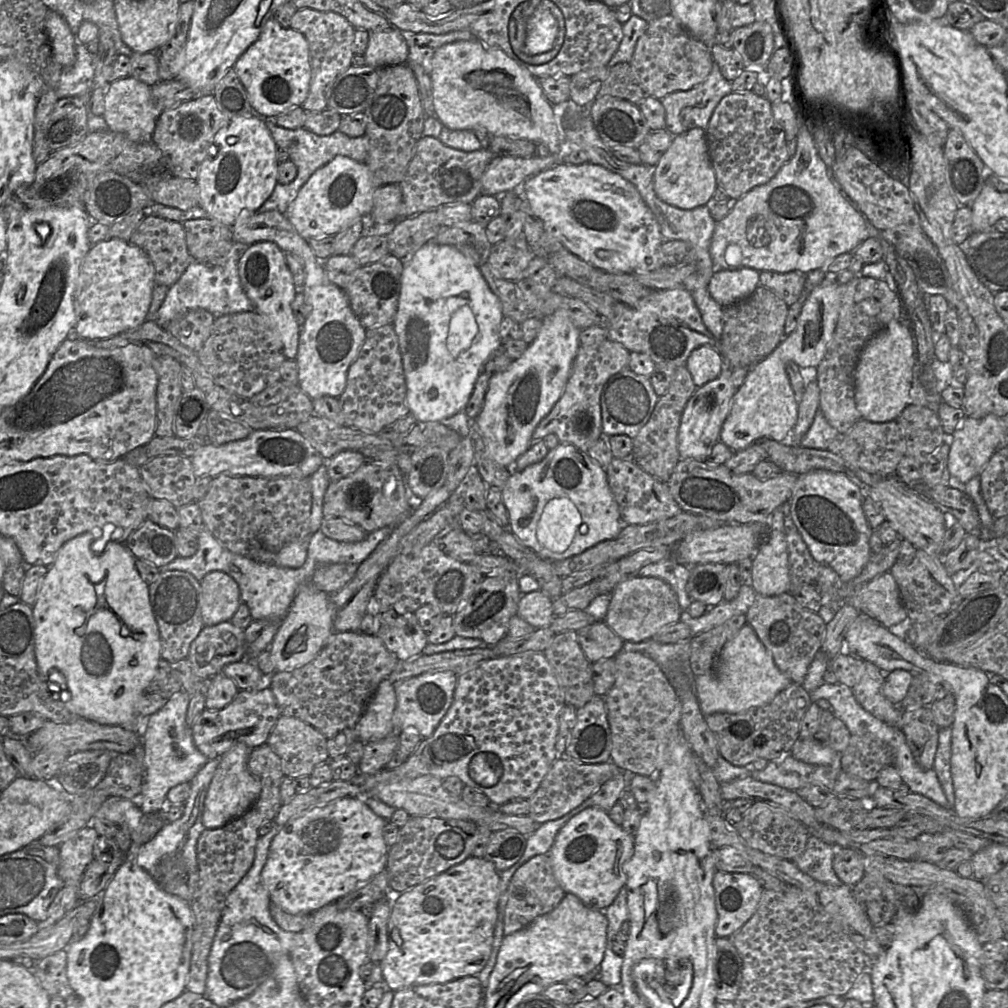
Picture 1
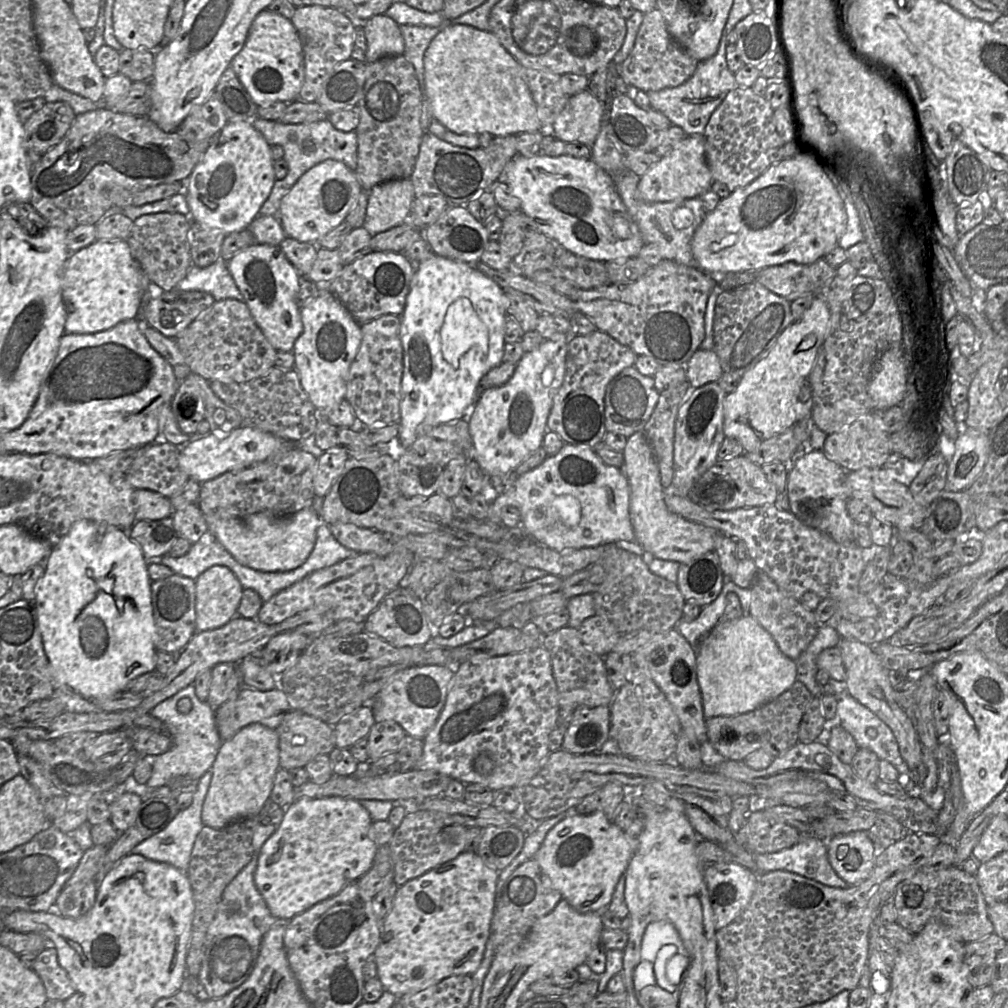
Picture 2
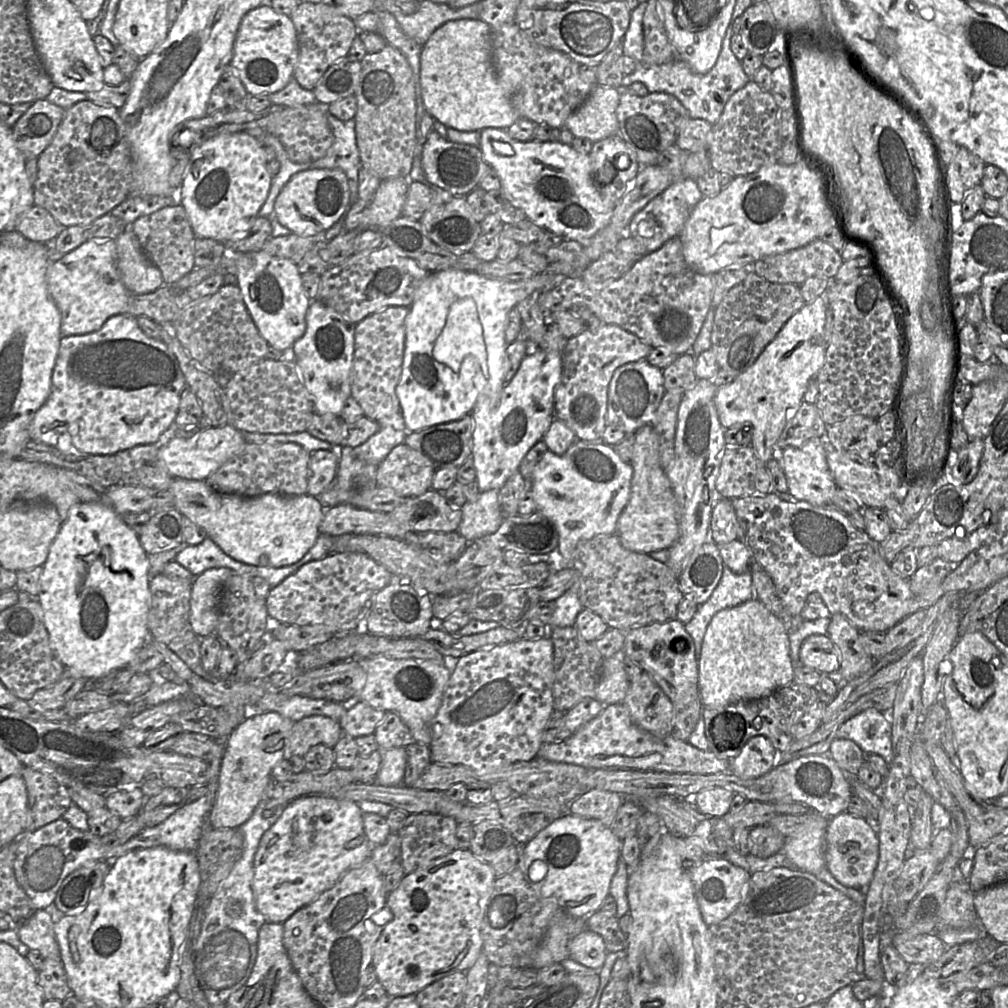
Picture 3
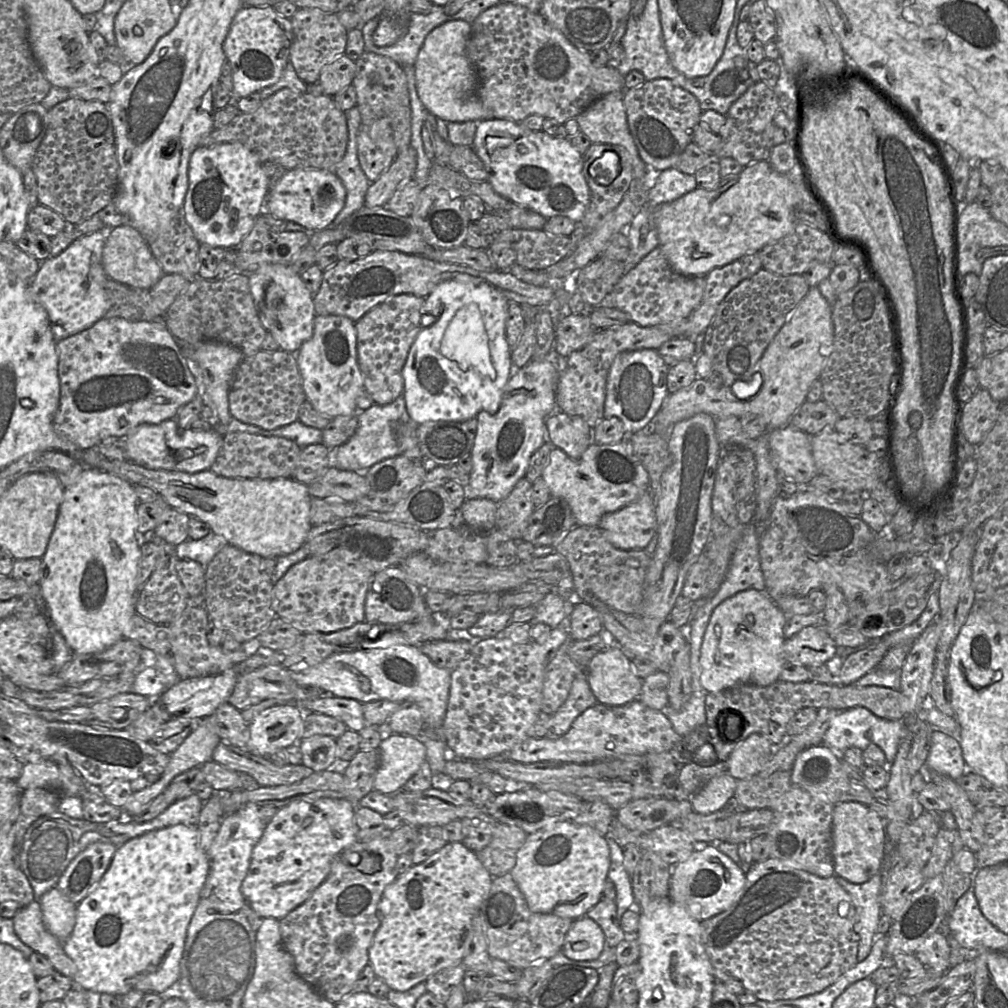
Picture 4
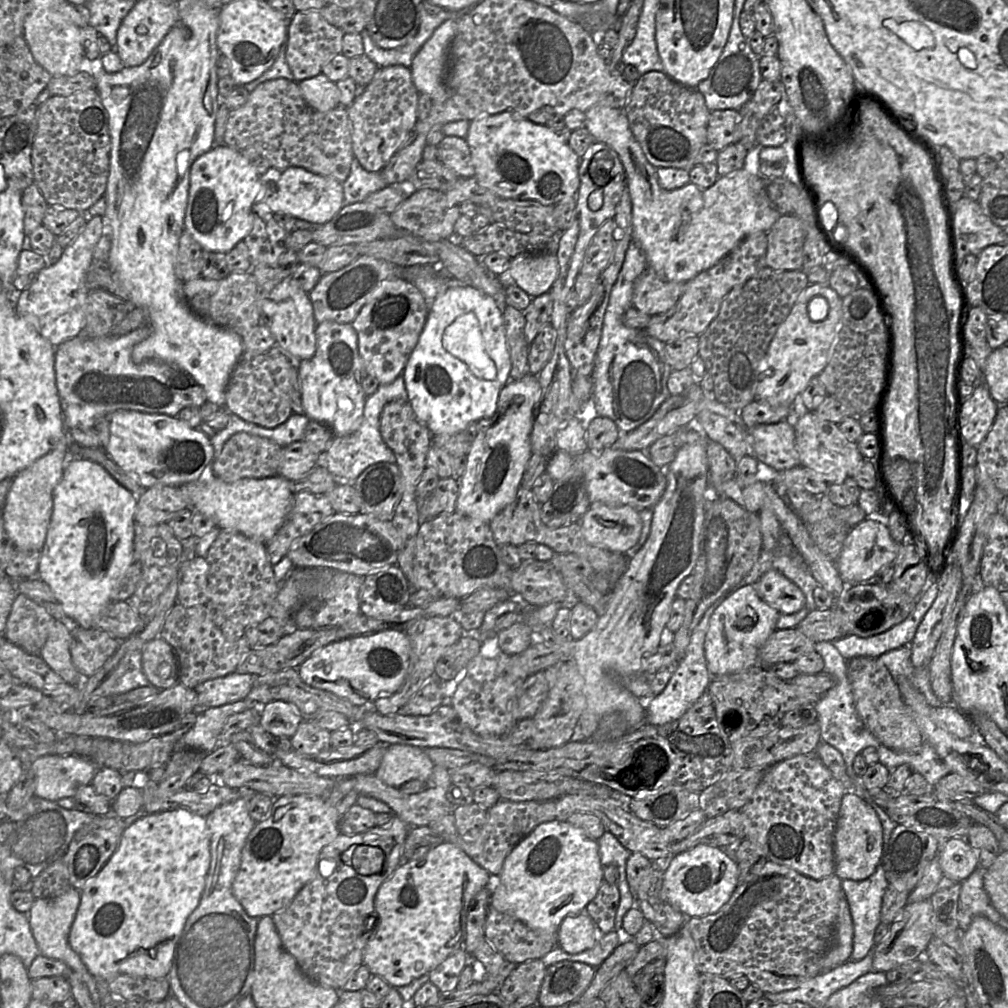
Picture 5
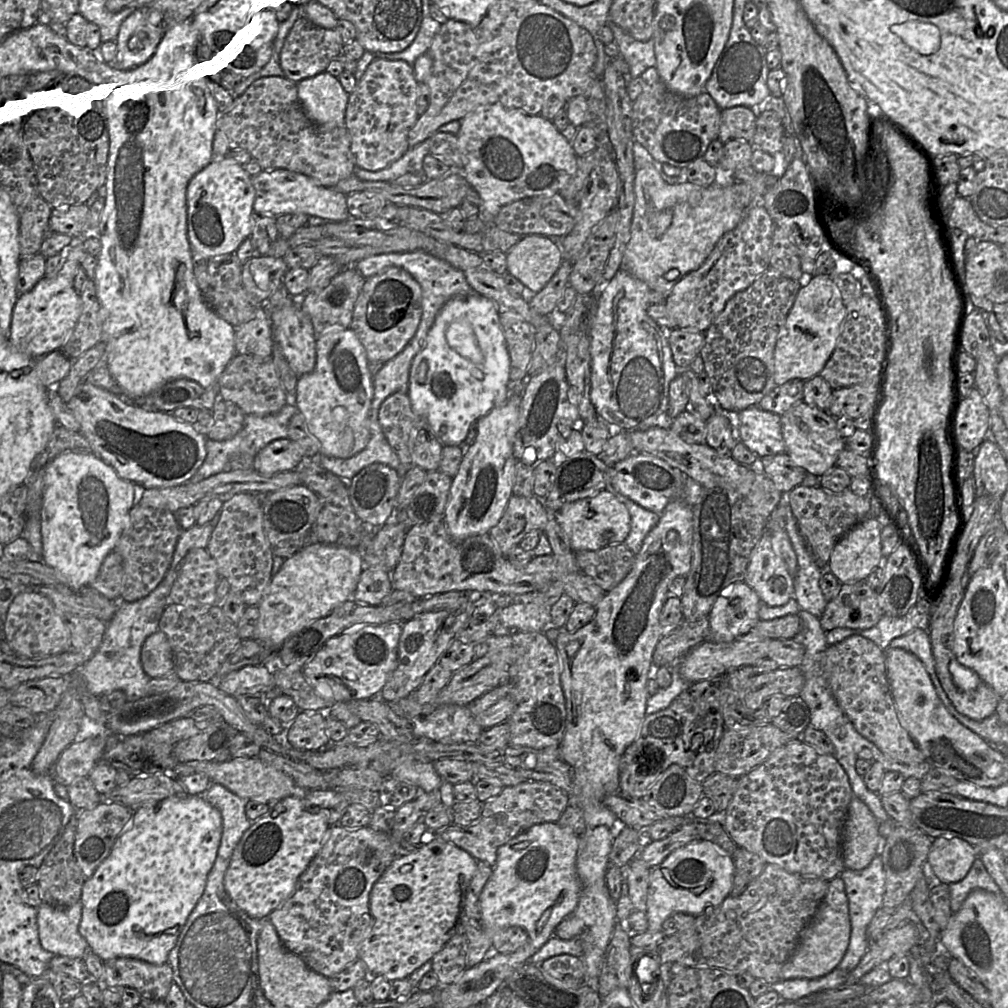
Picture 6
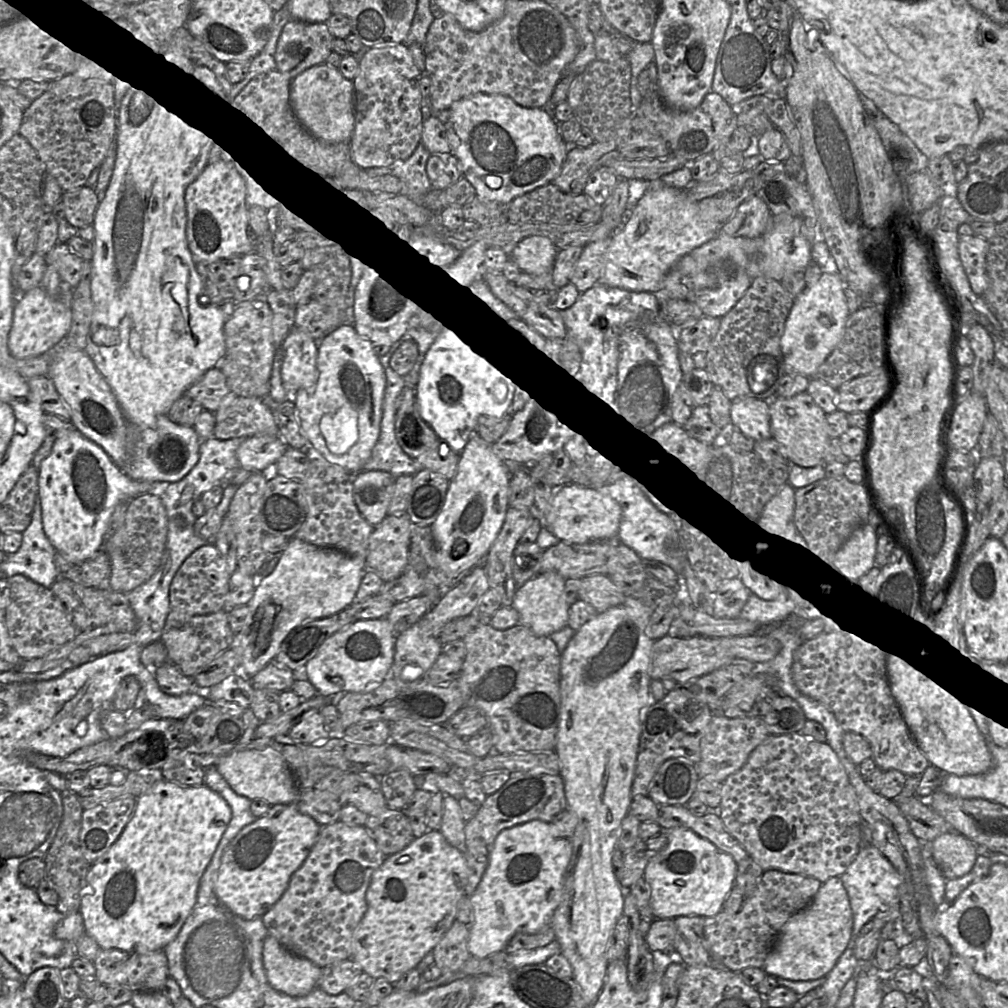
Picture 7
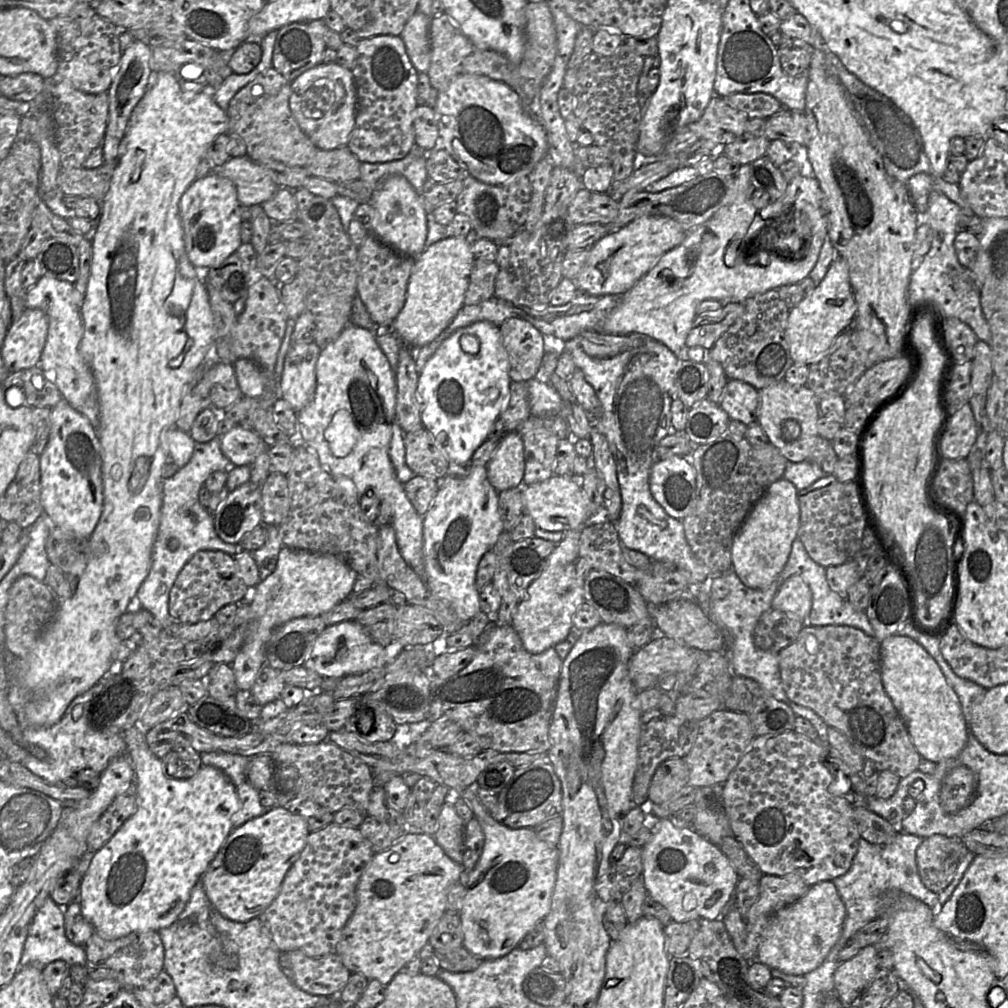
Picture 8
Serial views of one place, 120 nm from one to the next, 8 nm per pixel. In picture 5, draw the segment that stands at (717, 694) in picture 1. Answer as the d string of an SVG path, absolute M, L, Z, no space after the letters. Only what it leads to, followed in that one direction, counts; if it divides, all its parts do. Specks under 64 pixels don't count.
M753 585L736 587L711 615L704 642L707 670L712 678L757 666L758 651L776 630L780 613L759 598Z

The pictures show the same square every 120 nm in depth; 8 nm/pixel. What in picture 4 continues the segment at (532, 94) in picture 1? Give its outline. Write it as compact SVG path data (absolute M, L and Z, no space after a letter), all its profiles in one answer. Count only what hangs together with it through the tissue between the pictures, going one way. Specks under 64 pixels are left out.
M451 20L437 26L426 36L414 64L421 102L431 114L446 122L479 122L491 118L476 96L478 78L468 55L471 31L471 23L464 20Z

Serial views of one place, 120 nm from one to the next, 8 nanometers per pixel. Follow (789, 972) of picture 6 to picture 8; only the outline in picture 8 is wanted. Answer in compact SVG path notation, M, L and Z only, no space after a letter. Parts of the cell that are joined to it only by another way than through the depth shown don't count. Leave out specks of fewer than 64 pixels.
M833 881L810 886L797 901L771 915L762 933L757 960L785 974L806 975L824 962L839 940L845 917L846 908Z

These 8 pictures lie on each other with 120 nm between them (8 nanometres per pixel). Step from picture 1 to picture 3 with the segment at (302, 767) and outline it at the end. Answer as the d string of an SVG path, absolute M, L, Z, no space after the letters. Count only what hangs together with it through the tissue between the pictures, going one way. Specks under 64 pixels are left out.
M325 716L305 717L294 722L288 746L290 756L304 757L311 747L318 744L333 748L342 736L343 731L339 722Z

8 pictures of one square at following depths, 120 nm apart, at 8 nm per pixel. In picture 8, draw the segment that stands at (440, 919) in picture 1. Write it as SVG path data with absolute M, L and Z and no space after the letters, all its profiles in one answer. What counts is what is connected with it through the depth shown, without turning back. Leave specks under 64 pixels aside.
M407 830L407 832L389 849L375 853L371 861L365 867L356 886L356 907L351 917L347 921L341 939L336 948L336 954L341 958L343 964L351 973L362 974L368 980L378 980L384 986L387 986L400 969L411 959L418 955L421 948L428 943L429 937L433 932L438 921L446 912L447 894L450 887L461 882L463 865L456 863L449 858L443 849L438 845L434 836L427 835L422 831Z

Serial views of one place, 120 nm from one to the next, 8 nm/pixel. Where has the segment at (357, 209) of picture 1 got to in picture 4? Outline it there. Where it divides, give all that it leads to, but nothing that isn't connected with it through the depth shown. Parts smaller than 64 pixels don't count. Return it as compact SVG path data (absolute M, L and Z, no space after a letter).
M311 168L287 169L278 181L271 182L263 212L295 222L306 228L307 232L315 232L332 225L344 207L345 200L346 189L334 172Z

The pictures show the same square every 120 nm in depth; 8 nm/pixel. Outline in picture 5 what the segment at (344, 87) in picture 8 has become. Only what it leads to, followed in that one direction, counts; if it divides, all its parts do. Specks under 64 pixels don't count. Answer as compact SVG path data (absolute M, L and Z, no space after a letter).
M320 73L298 83L305 101L314 109L327 112L340 105L340 91L335 82Z

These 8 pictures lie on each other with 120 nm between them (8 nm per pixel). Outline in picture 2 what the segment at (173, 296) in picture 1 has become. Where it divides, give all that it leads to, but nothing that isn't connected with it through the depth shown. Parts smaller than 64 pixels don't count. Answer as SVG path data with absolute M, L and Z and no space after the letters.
M223 259L207 267L192 265L175 289L206 292L215 301L234 299L244 302L244 297L228 270L227 261Z

